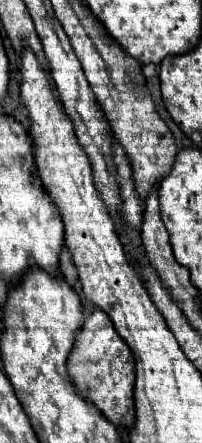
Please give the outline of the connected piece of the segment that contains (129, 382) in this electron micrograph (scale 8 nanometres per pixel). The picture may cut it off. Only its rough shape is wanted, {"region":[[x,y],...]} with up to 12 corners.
{"region":[[96,309],[68,357],[76,389],[132,427],[136,359]]}

